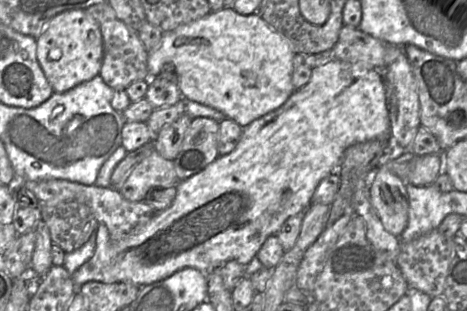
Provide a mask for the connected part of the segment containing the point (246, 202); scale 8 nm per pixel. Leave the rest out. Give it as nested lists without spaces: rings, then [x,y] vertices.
[[[335,58],[319,63],[313,69],[308,83],[295,90],[283,105],[242,128],[240,140],[232,152],[218,156],[200,172],[180,180],[176,185],[177,193],[170,207],[156,212],[145,222],[139,222],[127,236],[117,241],[110,238],[105,224],[99,223],[94,253],[88,261],[71,275],[72,280],[77,287],[90,281],[107,284],[123,282],[142,287],[161,281],[184,268],[194,268],[206,274],[215,268],[221,268],[229,260],[236,260],[242,265],[247,265],[253,257],[257,256],[265,240],[271,235],[276,235],[289,217],[302,215],[307,210],[319,182],[338,170],[346,148],[356,143],[388,138],[390,138],[390,119],[387,108],[386,85],[382,71],[367,64],[337,60]]]

